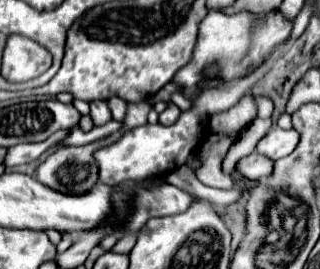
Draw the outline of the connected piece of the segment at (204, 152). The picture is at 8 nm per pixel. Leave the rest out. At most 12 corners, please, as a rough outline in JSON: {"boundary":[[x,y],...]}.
{"boundary":[[251,95],[213,115],[201,143],[197,179],[231,189],[221,171],[227,149],[257,115]]}

